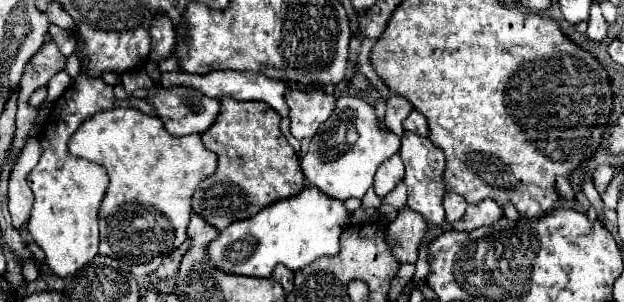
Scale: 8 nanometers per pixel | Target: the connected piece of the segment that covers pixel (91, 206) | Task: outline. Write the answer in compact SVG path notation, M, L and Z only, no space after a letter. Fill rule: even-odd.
M81 66L81 72L73 80L71 88L67 88L63 96L53 104L51 118L45 124L45 132L41 140L43 156L27 176L29 188L35 194L35 204L27 228L33 240L45 252L45 264L61 278L77 272L81 266L85 266L95 258L99 248L97 214L99 214L99 204L109 186L109 176L105 168L93 162L85 162L83 158L75 158L67 150L67 142L71 134L87 118L91 118L95 112L111 110L113 106L115 106L113 86L103 82L101 78L89 76L87 66Z

